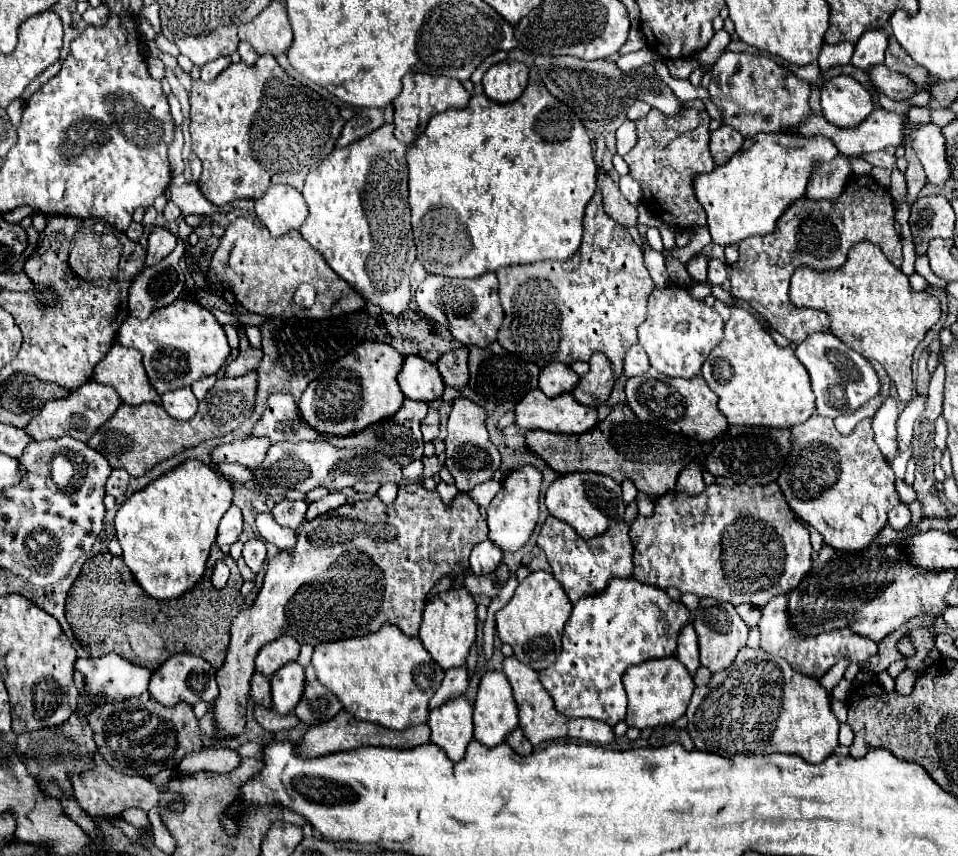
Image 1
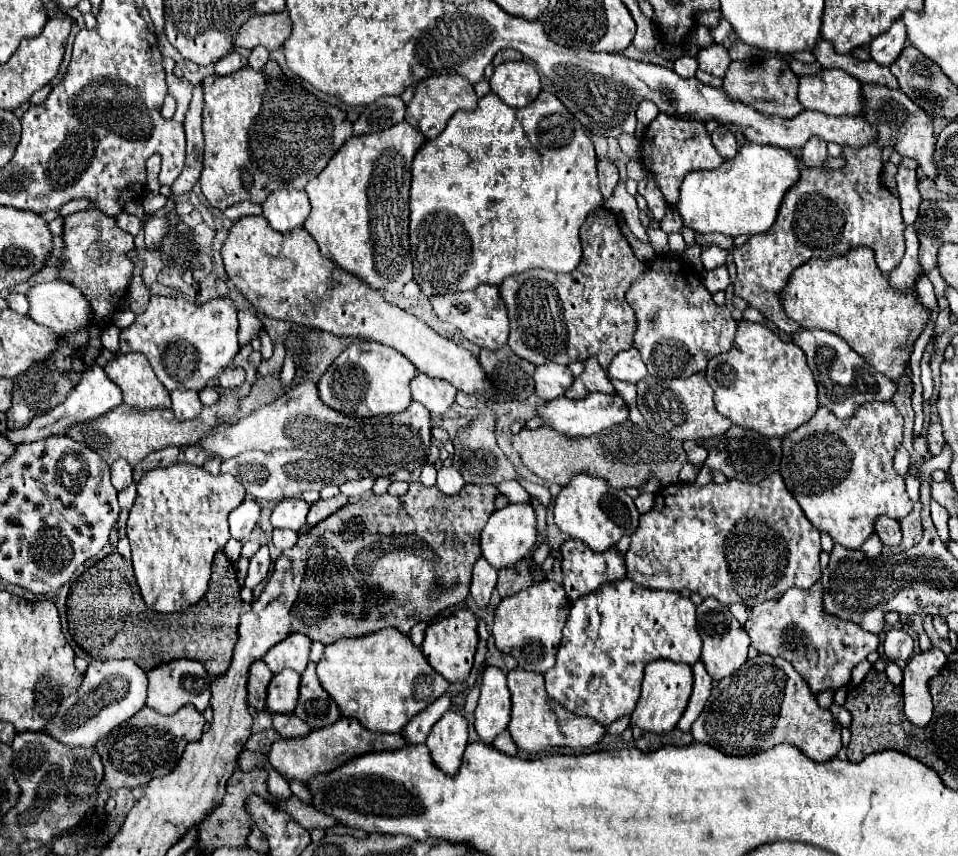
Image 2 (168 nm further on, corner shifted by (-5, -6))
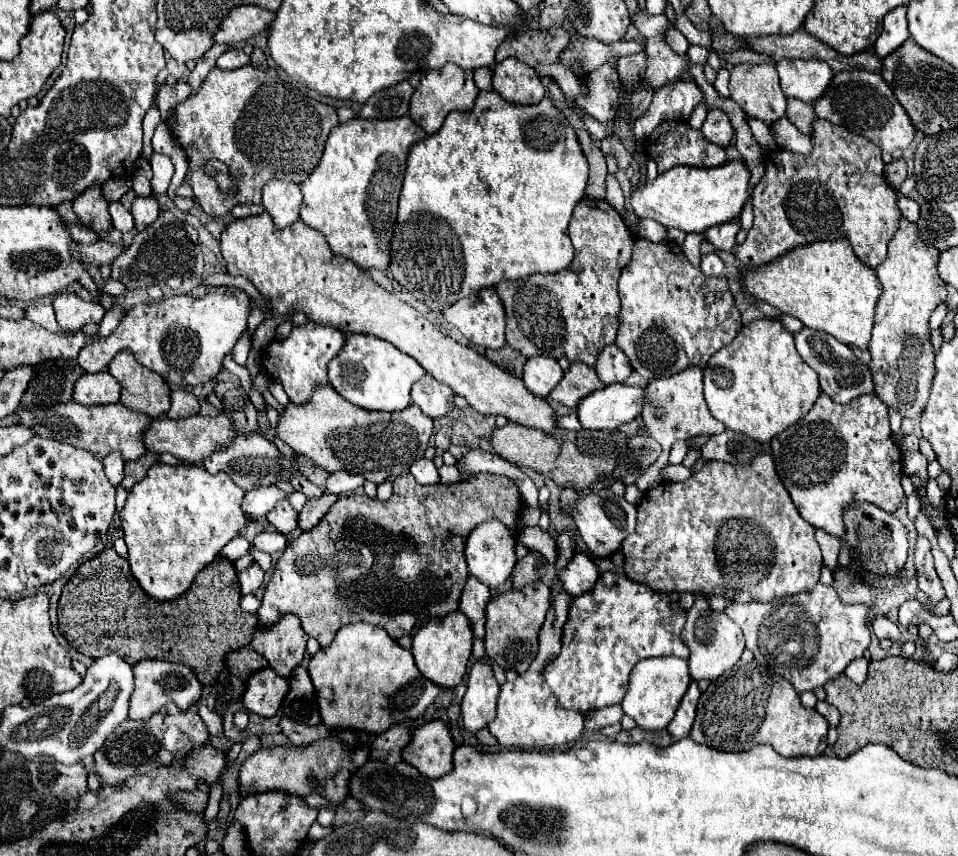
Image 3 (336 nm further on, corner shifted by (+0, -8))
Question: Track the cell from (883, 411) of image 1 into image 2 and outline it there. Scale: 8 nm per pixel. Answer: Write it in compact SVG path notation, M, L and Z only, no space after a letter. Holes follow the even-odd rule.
M899 446L897 448L897 454L895 454L895 470L897 470L897 474L899 476L907 476L907 472L909 472L909 452L903 448L903 446Z

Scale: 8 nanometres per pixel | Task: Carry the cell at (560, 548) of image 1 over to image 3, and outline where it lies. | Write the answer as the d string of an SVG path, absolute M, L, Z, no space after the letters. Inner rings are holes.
M574 552L572 560L566 564L566 568L560 570L558 578L566 594L580 596L584 592L590 592L590 588L594 588L594 584L600 578L600 570L588 554Z

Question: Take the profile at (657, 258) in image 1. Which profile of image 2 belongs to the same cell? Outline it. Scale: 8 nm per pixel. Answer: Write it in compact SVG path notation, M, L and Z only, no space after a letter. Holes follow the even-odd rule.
M621 180L621 182L617 184L617 188L615 188L615 192L613 192L613 200L605 200L605 206L611 208L611 210L617 212L617 214L623 214L625 220L627 220L627 226L631 228L631 232L633 232L639 240L649 242L649 236L647 236L647 232L645 232L645 228L643 228L643 224L639 222L639 216L637 216L637 212L639 212L637 202L635 202L635 198L633 198L631 194L627 194L625 180Z

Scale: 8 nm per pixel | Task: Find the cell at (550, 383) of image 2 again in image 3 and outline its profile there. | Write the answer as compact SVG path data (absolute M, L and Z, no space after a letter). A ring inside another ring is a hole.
M534 356L524 364L524 384L534 396L546 398L556 384L562 380L564 372L560 364L550 356Z

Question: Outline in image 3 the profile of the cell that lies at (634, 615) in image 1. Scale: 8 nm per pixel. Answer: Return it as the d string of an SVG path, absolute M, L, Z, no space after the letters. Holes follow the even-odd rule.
M604 572L590 592L572 600L568 622L564 624L562 632L562 652L544 668L544 678L558 702L564 708L576 710L580 714L588 714L612 704L622 704L630 684L630 672L640 660L654 656L676 656L688 660L688 646L680 638L684 624L686 612L678 604L670 602L668 594L654 592L644 584L634 584L632 580L626 580L624 574Z

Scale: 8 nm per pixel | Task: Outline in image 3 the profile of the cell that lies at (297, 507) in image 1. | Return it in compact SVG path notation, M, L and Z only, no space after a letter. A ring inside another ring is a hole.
M286 498L280 500L274 506L274 510L270 510L266 514L266 518L282 534L290 534L290 532L294 532L298 528L298 512L292 508L292 504Z

